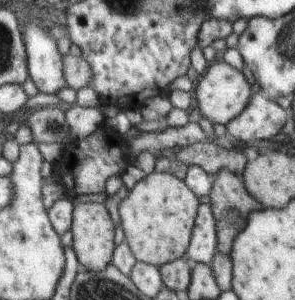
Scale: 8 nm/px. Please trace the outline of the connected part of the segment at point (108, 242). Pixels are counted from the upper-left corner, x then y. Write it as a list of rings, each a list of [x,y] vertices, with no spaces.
[[[82,203],[72,213],[72,238],[82,269],[103,271],[112,263],[114,229],[107,209],[102,203]]]

